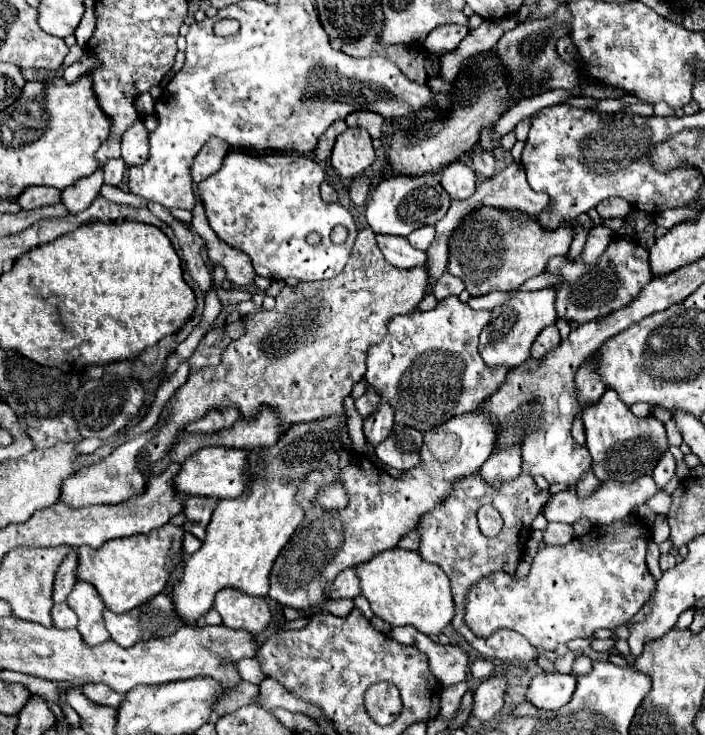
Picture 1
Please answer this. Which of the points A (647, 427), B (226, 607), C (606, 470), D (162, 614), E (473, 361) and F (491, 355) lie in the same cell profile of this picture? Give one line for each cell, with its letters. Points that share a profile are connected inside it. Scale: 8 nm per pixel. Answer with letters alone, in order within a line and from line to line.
A C
B
D
E
F

